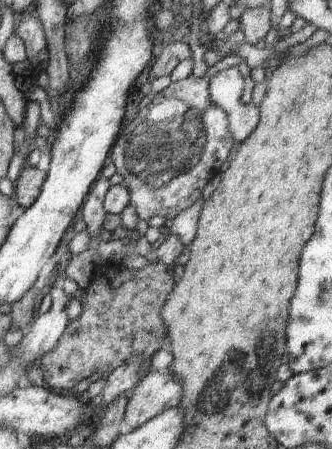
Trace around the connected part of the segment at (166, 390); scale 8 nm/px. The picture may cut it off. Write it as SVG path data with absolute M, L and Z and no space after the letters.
M151 371L134 390L124 414L124 421L133 430L163 411L178 407L183 394L179 377L170 371Z

